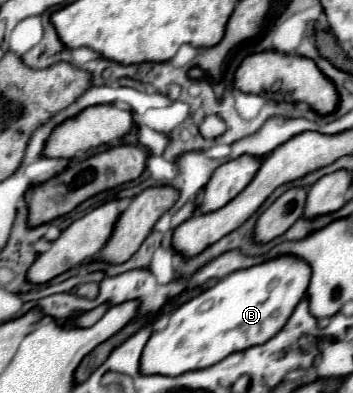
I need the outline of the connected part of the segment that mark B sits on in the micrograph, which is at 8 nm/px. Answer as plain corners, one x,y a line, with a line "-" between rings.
279,257
279,259
267,261
267,263
243,269
243,271
235,271
235,273
219,279
217,283
209,285
199,295
195,295
195,297
187,299
183,305
175,307
173,313
169,315
167,327
163,331
155,331
151,335
151,339
147,341
143,355
141,355
141,373
147,373
147,375
161,373
161,375
177,377
187,371
211,367
231,353
237,353
247,347
269,341
287,323
295,305
305,295
309,277
311,277
311,269
305,261
295,259
295,257

